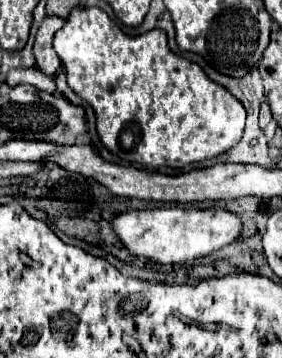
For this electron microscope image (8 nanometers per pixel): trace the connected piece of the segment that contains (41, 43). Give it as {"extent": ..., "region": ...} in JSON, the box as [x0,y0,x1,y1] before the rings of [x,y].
{"extent":[35,16,65,76],"region":[[[47,16],[35,36],[35,58],[37,58],[37,68],[45,74],[45,76],[55,76],[61,68],[61,60],[57,56],[57,52],[53,50],[53,34],[65,24],[65,20],[57,18],[57,16]]]}

